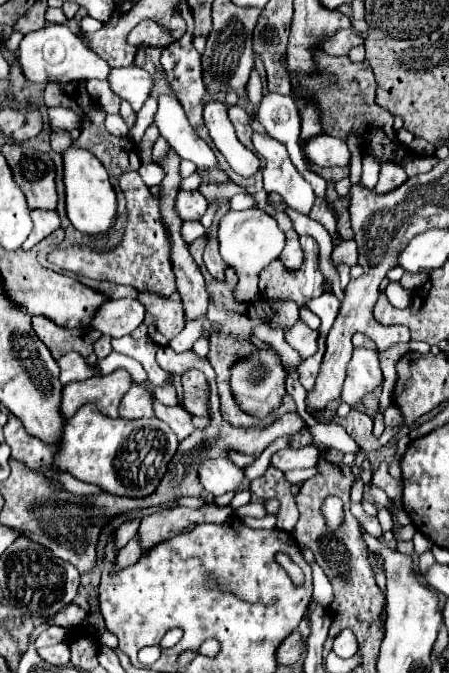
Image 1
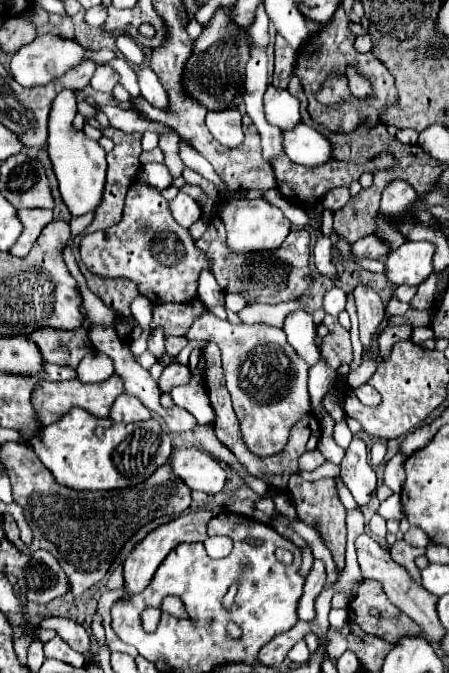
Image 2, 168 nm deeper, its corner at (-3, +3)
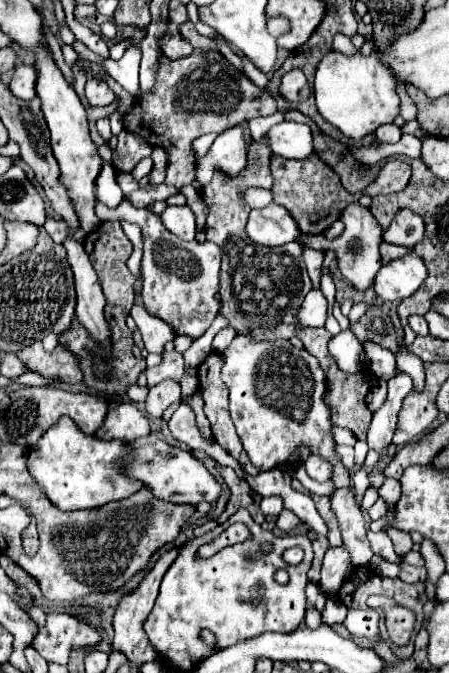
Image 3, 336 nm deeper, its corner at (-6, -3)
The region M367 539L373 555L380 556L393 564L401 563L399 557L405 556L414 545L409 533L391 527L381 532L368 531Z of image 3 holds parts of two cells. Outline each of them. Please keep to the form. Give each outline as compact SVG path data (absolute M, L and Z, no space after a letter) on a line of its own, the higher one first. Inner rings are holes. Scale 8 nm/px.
M389 527L386 530L386 534L388 534L389 538L393 541L395 553L398 554L399 557L405 556L413 548L414 542L409 533Z
M368 531L367 539L369 540L373 555L380 556L383 560L387 560L387 562L392 562L393 564L401 563L399 555L395 553L393 541L386 534L386 531Z

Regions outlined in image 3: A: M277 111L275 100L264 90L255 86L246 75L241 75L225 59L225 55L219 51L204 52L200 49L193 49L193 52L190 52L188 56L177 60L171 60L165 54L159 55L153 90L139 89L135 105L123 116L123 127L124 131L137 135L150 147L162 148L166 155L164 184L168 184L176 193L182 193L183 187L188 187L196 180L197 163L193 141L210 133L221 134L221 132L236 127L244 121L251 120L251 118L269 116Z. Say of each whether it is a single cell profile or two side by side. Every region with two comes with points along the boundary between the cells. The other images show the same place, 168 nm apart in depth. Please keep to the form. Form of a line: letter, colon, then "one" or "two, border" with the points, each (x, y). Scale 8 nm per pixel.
A: one

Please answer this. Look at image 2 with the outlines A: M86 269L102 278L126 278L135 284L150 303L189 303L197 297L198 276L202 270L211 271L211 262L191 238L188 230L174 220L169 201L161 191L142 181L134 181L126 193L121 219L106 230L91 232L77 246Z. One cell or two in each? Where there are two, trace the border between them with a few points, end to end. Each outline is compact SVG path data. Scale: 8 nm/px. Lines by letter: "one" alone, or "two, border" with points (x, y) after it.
A: one

